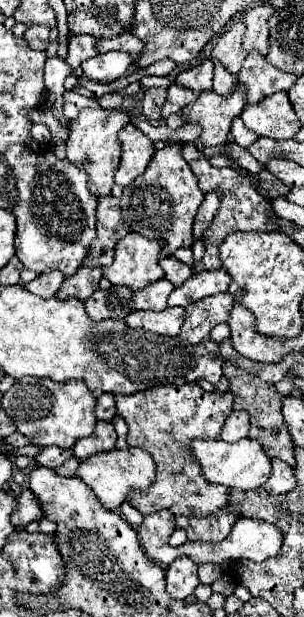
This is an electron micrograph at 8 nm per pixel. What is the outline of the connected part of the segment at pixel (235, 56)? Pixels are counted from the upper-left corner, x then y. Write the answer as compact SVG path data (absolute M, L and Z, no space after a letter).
M235 22L231 26L231 30L227 30L215 44L211 56L217 58L231 74L237 74L243 60L245 60L245 50L241 46L243 40L243 32L245 32L245 24L243 22Z

